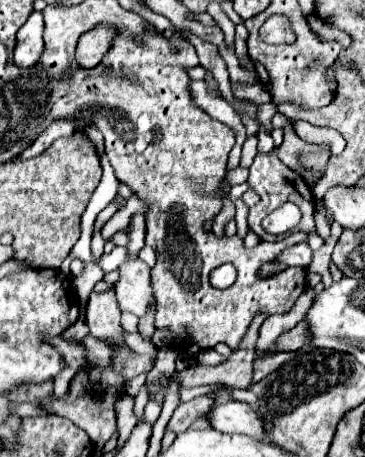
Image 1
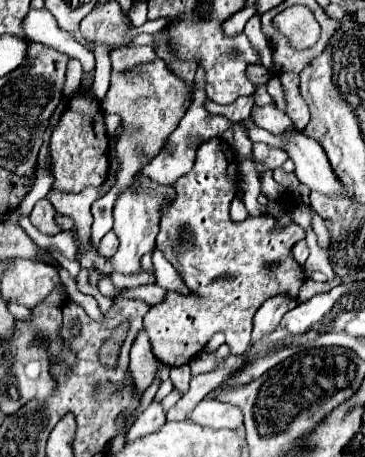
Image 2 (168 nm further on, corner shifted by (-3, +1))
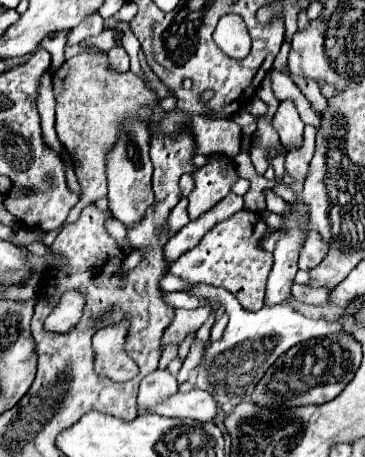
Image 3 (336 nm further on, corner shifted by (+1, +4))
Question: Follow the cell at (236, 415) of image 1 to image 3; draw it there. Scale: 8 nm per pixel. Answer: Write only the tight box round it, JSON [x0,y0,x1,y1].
[152,388,218,422]

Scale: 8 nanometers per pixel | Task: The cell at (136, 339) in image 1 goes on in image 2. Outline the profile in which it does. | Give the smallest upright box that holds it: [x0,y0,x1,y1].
[50,262,104,321]

